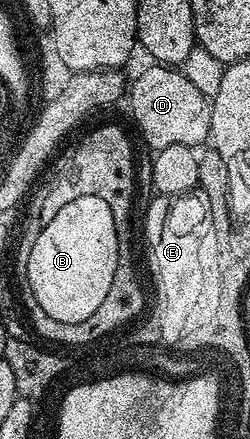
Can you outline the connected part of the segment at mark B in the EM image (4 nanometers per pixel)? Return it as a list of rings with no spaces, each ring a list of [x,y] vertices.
[[[82,196],[71,200],[53,218],[49,218],[37,238],[26,249],[27,252],[27,284],[31,287],[30,299],[36,300],[45,310],[49,318],[57,318],[57,322],[70,324],[89,318],[93,310],[105,298],[107,288],[113,286],[113,274],[119,265],[119,243],[117,242],[117,226],[113,226],[113,213],[109,206],[101,202],[101,198]]]

